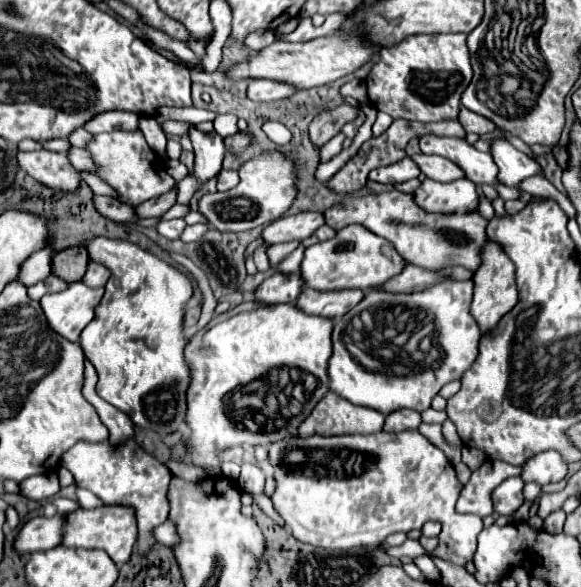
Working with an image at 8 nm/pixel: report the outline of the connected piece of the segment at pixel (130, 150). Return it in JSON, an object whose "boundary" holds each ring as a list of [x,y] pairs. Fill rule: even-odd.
{"boundary":[[[140,129],[98,133],[88,141],[86,151],[90,153],[96,165],[96,177],[106,181],[116,191],[118,201],[130,207],[136,207],[152,197],[160,197],[176,185],[176,181],[166,173],[166,166],[162,166],[162,163],[158,162],[160,159],[155,158],[155,154],[148,151],[148,143]]]}

